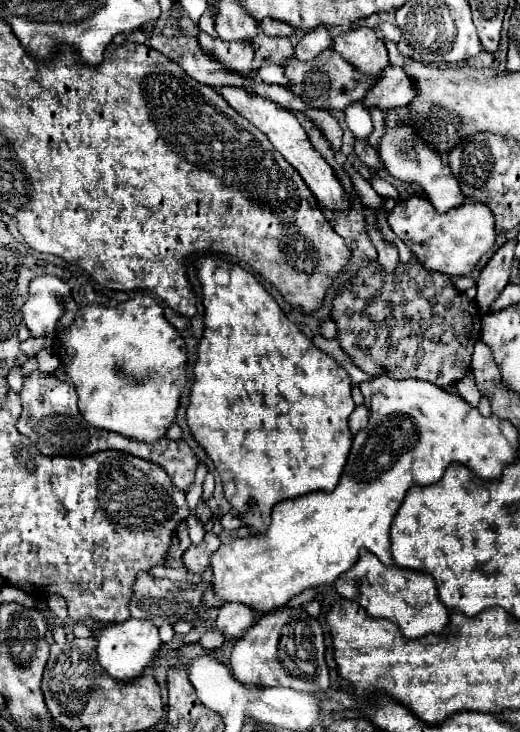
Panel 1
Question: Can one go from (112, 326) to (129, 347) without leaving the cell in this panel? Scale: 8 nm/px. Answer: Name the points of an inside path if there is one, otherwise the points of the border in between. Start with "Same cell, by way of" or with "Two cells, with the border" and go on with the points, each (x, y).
Same cell, by way of (124, 335), (125, 346)

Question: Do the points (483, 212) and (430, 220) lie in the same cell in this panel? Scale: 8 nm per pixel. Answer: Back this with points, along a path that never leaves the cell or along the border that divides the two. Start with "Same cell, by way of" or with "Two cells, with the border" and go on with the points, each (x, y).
Same cell, by way of (456, 218)

